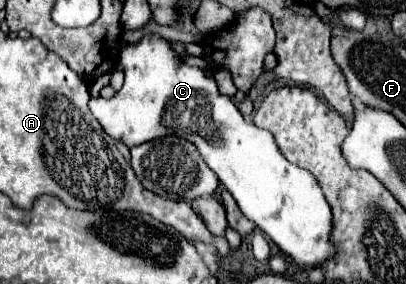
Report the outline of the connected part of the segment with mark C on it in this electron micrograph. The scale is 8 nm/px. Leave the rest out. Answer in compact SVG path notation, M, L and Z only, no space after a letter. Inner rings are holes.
M146 34L140 42L124 46L120 50L119 61L126 74L124 86L110 100L90 98L90 110L102 124L106 134L110 134L114 140L124 142L128 148L162 136L180 136L190 140L198 148L208 168L212 168L212 172L218 176L220 184L224 184L224 188L234 196L242 214L246 214L266 236L270 236L278 244L278 248L296 264L300 264L302 268L318 266L322 260L330 258L336 252L330 240L332 212L322 196L318 182L314 182L314 176L304 168L288 162L268 130L246 122L236 104L228 96L218 92L212 76L208 76L200 68L190 68L186 62L182 62L168 40L160 38L158 34Z

